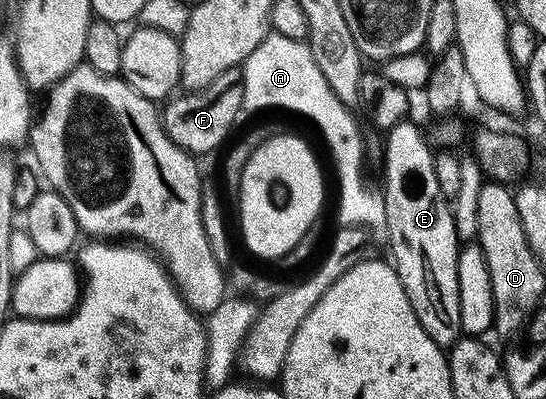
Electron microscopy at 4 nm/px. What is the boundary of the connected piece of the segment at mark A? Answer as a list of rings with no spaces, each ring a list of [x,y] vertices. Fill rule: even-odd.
[[[270,32],[260,46],[241,66],[244,83],[243,108],[250,111],[278,107],[298,113],[310,119],[323,133],[338,169],[340,199],[338,201],[338,223],[361,225],[370,234],[371,242],[377,246],[389,246],[387,207],[381,190],[372,191],[364,175],[364,139],[351,113],[351,108],[343,104],[324,75],[317,67],[312,51],[306,41],[285,38]]]

